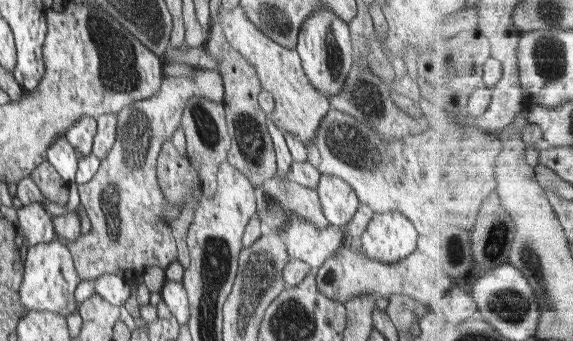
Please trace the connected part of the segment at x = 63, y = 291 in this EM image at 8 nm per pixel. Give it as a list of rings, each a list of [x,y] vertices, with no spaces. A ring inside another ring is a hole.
[[[59,239],[47,243],[38,243],[27,250],[24,261],[25,274],[19,288],[21,303],[25,311],[35,310],[44,313],[55,313],[67,317],[79,311],[80,303],[76,303],[75,291],[79,286],[79,274],[74,266],[70,249]]]

